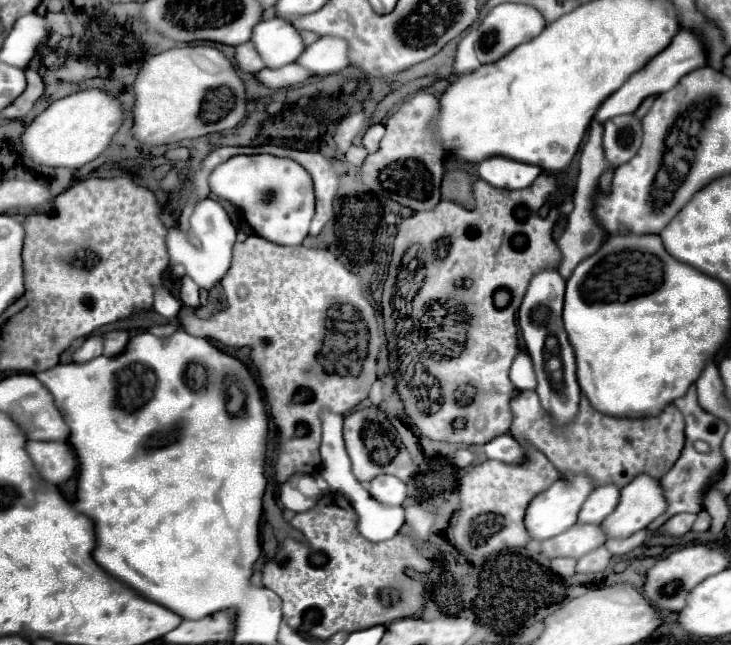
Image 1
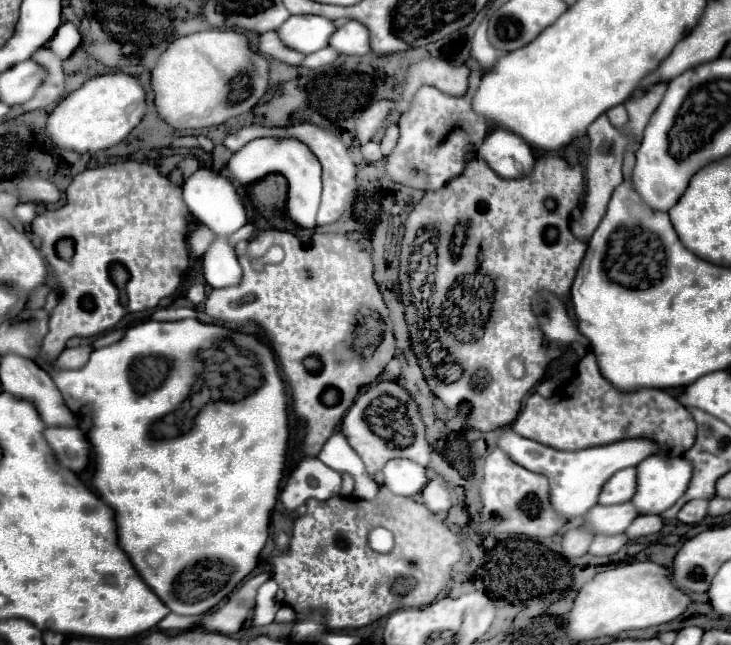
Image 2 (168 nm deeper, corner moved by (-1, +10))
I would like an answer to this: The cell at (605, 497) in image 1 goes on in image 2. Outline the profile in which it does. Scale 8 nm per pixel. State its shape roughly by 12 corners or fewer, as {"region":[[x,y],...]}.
{"region":[[624,468],[602,488],[598,504],[634,496],[636,468]]}

